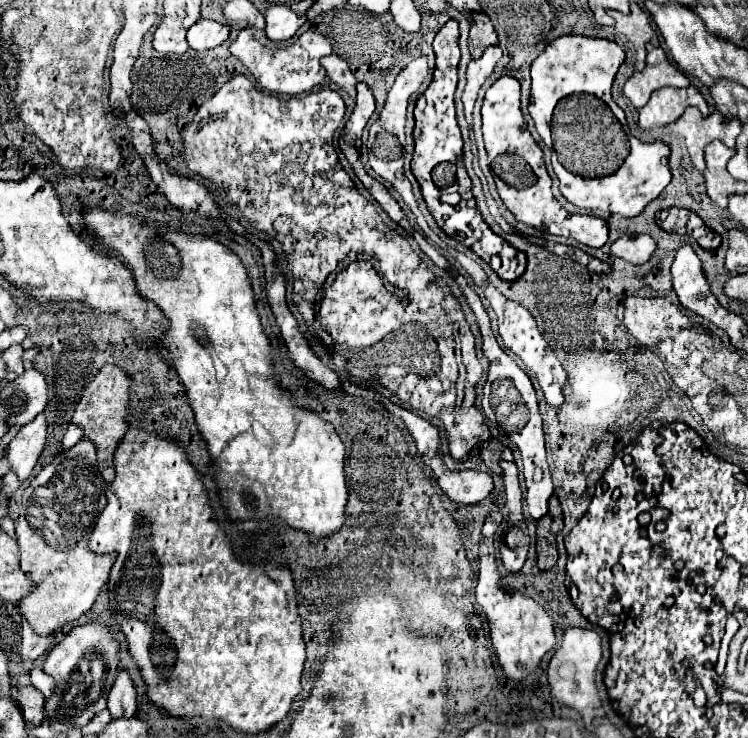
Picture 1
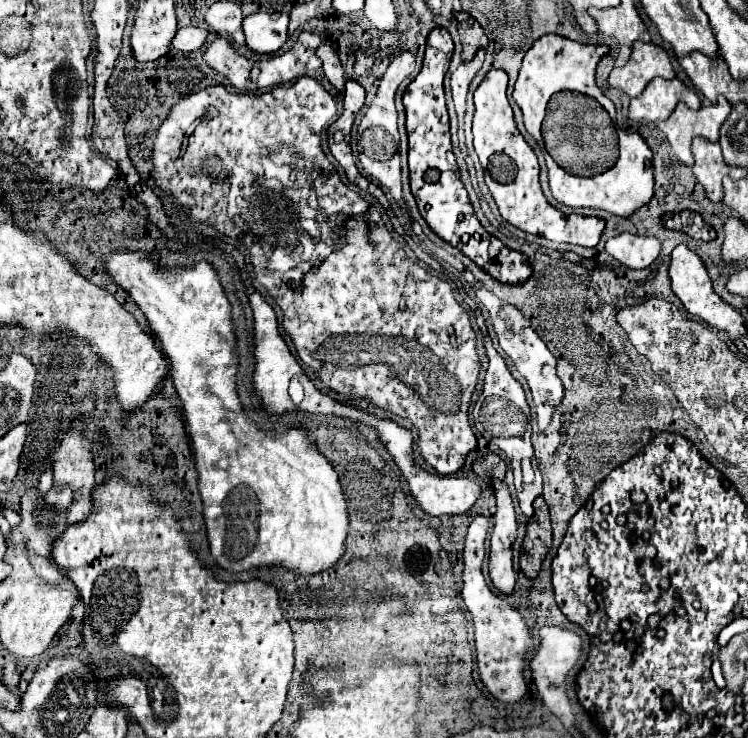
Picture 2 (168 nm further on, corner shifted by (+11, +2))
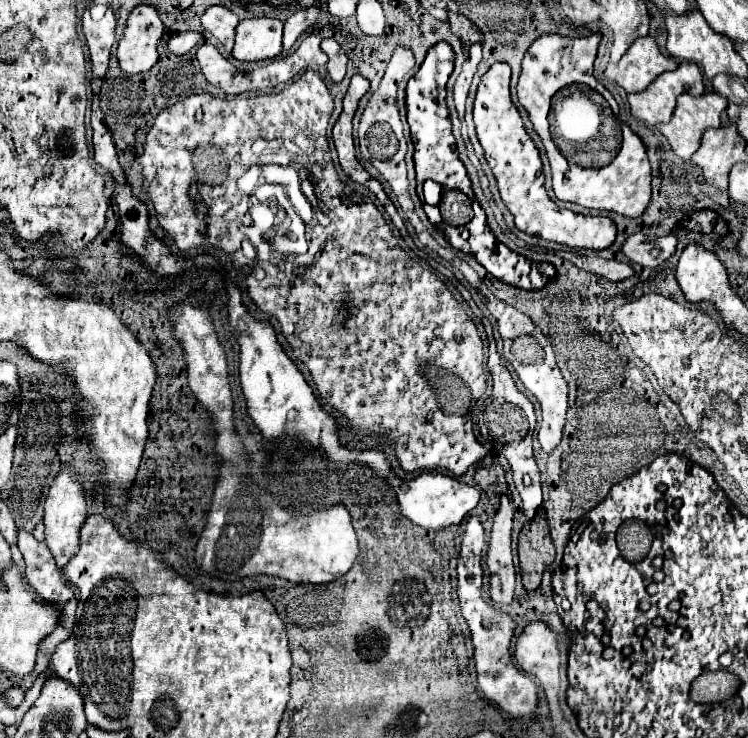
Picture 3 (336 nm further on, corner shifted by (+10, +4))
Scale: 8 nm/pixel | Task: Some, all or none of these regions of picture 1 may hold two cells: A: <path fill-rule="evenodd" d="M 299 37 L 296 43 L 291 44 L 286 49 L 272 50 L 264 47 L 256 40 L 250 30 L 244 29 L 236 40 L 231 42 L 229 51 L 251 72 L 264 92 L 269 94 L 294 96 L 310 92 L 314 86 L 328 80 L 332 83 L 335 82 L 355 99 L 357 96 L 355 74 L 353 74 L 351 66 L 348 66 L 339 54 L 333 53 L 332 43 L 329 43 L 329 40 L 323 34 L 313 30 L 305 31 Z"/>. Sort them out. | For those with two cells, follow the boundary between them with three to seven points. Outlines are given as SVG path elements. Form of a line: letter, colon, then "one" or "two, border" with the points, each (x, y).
A: two, border (332, 53), (330, 52), (320, 60), (326, 72), (326, 79)

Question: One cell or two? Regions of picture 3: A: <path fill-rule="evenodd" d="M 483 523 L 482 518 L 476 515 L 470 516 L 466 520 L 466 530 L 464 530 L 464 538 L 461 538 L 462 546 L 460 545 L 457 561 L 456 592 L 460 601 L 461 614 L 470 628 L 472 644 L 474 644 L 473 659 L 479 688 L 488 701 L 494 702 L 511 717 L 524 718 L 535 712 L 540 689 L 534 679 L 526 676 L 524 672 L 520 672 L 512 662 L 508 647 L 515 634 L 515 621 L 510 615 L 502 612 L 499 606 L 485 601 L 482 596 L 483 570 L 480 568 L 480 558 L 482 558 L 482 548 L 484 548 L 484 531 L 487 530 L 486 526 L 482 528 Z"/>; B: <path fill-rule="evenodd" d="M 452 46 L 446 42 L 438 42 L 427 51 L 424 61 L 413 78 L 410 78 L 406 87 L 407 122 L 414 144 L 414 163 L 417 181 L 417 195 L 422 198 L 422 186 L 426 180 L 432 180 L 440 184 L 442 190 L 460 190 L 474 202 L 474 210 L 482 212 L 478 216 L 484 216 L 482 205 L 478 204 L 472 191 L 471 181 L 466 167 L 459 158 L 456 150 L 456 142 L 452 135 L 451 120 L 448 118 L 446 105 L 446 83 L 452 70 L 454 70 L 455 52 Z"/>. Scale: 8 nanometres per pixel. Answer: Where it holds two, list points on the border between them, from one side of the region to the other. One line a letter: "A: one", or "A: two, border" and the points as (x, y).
A: one
B: one

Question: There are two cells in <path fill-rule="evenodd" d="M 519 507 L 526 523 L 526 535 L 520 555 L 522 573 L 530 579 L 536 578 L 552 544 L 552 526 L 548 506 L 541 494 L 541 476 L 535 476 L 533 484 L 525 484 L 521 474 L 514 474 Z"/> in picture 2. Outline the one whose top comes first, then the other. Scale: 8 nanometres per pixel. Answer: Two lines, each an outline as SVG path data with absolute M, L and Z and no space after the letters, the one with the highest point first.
M514 474L516 494L519 499L519 507L522 510L523 518L528 518L534 514L533 501L541 494L541 476L535 476L533 484L525 484L521 480L521 474Z
M539 496L533 501L534 514L525 518L526 535L520 555L522 573L530 579L536 578L552 544L552 526L548 506Z

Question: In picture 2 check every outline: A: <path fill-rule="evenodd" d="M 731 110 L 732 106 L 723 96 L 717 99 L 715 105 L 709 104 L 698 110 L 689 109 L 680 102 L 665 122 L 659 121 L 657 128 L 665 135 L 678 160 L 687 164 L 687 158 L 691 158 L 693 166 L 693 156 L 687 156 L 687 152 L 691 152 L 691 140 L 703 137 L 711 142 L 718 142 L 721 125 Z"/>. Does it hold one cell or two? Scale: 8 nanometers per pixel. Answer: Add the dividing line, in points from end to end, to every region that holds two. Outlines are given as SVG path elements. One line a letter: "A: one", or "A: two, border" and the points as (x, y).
A: one

